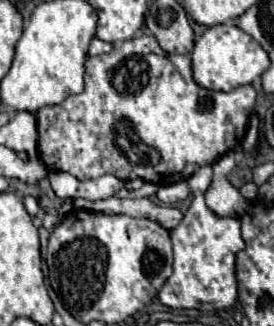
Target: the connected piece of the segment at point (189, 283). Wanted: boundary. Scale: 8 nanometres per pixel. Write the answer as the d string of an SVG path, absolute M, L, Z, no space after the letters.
M203 193L195 195L183 221L171 231L175 263L173 275L159 291L159 301L171 309L225 309L237 299L235 253L245 247L241 239L241 223L235 217L215 215L203 201Z

